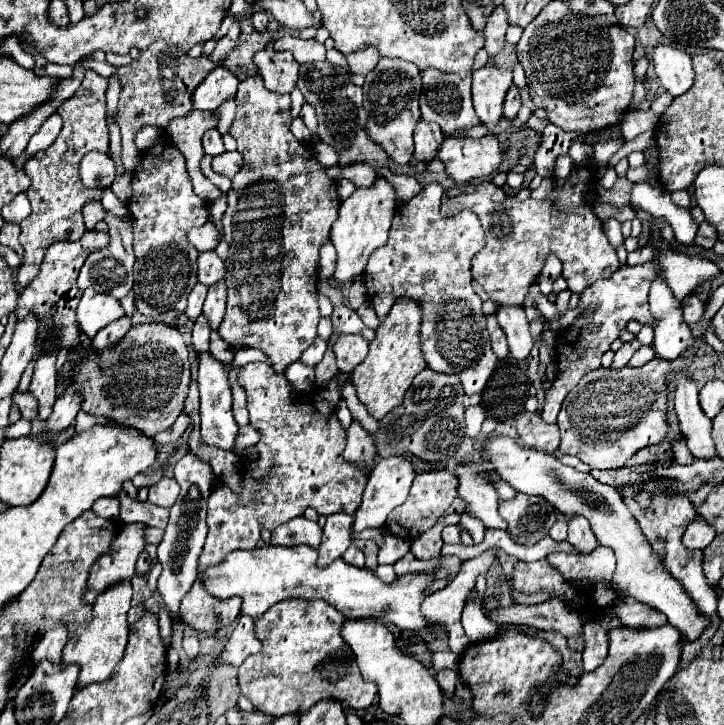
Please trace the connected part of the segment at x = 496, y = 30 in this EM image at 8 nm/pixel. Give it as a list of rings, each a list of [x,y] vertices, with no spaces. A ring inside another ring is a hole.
[[[499,5],[487,19],[487,25],[483,29],[485,33],[485,49],[491,57],[499,55],[505,47],[505,31],[509,27],[507,21],[507,11],[503,11],[503,7]]]

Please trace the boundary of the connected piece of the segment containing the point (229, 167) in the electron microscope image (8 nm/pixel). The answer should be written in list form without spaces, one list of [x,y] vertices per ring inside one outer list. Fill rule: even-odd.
[[[239,151],[233,153],[223,153],[219,157],[213,157],[213,171],[223,175],[223,177],[233,177],[239,169],[243,167],[243,157]]]

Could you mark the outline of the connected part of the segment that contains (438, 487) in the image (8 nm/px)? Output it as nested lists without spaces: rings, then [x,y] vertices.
[[[429,471],[429,473],[419,473],[413,481],[413,487],[411,487],[411,493],[407,497],[407,501],[399,507],[395,507],[389,517],[387,517],[387,529],[389,533],[397,535],[397,537],[403,537],[403,539],[409,539],[413,541],[415,537],[419,537],[423,531],[431,529],[437,519],[449,509],[449,505],[453,503],[453,499],[457,497],[457,487],[459,487],[459,481],[453,473],[449,471]]]

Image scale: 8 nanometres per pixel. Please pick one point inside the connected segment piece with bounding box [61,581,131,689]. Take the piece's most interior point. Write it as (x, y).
(97, 651)

